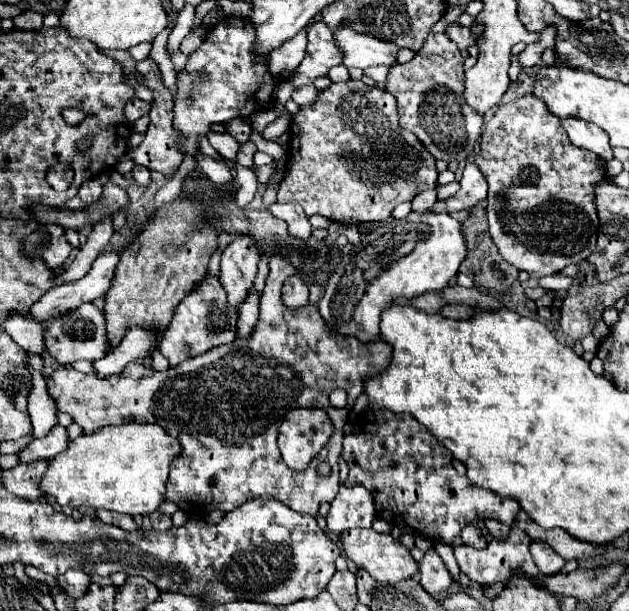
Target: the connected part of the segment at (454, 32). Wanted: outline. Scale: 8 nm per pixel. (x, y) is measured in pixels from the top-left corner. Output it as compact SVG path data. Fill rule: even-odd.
M459 23L449 25L445 33L449 35L449 39L451 39L453 43L457 43L457 47L461 47L461 51L465 51L469 45L477 45L477 41L481 39L481 37L473 35L469 27L463 27L463 25L459 25Z

